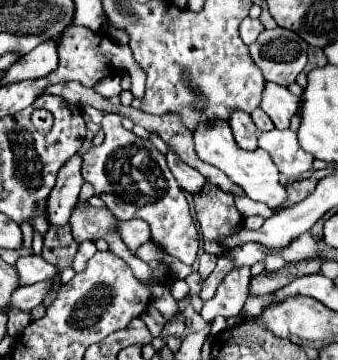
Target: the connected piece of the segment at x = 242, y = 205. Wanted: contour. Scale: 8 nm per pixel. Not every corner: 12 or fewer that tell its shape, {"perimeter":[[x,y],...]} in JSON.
{"perimeter":[[246,195],[234,199],[242,217],[260,215],[268,219],[274,213],[268,205],[248,199]]}

